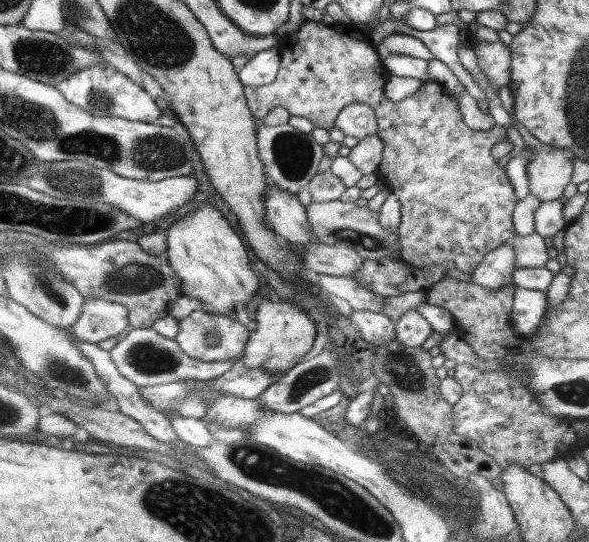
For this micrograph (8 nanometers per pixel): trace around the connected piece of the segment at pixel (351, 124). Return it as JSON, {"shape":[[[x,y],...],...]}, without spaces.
{"shape":[[[353,103],[345,106],[336,116],[334,127],[345,136],[353,136],[358,141],[377,134],[376,116],[370,113],[367,104]]]}

